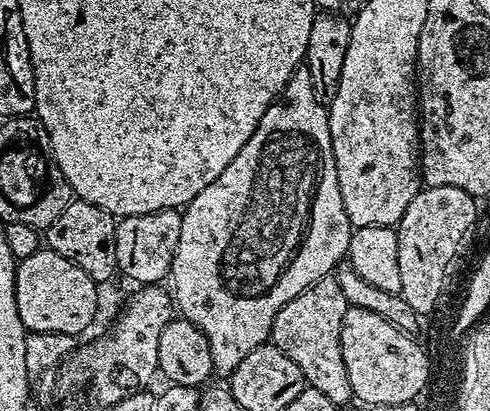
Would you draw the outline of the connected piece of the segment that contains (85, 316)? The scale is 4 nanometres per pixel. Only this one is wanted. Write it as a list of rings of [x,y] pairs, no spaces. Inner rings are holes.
[[[44,246],[40,251],[30,254],[30,258],[19,261],[16,266],[16,301],[18,302],[18,314],[22,318],[28,332],[66,332],[69,334],[81,334],[92,324],[96,316],[96,291],[98,285],[95,280],[86,274],[70,258],[62,258],[62,254],[52,251]]]

